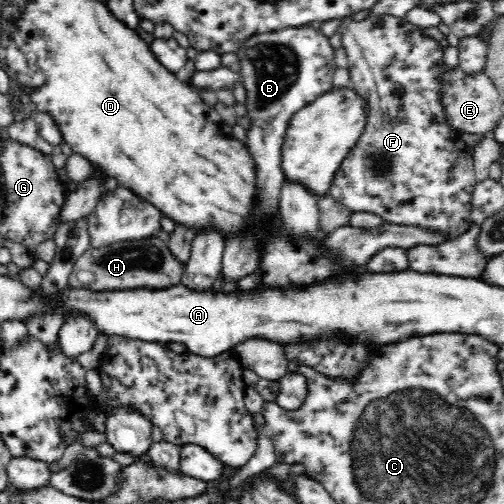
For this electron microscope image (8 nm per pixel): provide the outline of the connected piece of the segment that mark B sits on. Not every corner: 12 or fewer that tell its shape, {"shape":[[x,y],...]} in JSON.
{"shape":[[309,25],[235,52],[256,218],[225,240],[224,283],[256,272],[285,184],[291,118],[333,91],[335,49]]}

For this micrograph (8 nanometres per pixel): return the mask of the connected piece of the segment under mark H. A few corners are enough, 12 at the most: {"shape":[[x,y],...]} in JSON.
{"shape":[[158,237],[90,247],[68,289],[180,285],[186,263]]}

